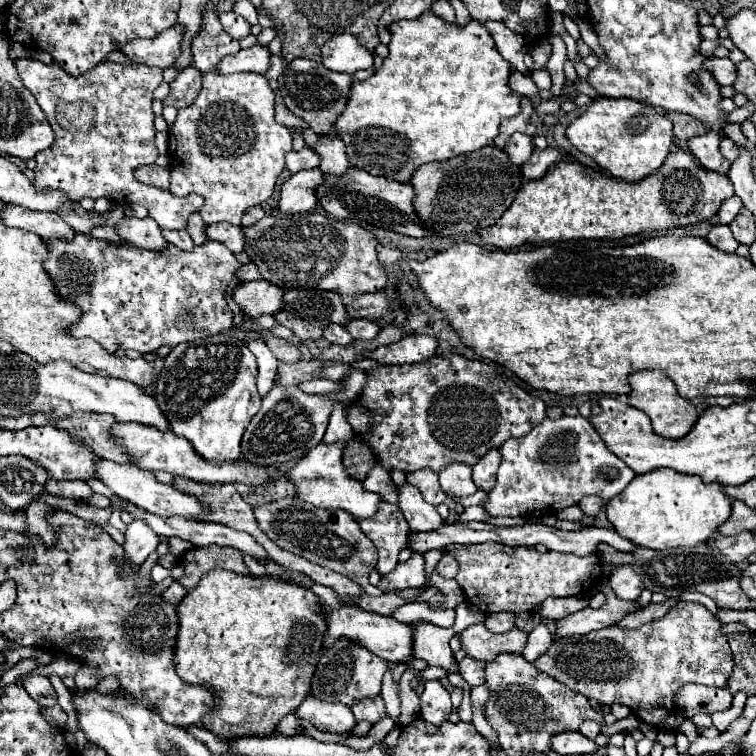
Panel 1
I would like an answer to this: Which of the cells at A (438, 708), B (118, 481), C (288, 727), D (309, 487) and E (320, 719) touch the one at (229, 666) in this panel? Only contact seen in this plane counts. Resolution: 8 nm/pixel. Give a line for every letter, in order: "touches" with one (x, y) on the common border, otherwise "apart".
A: apart
B: apart
C: touches (281, 719)
D: apart
E: touches (301, 703)

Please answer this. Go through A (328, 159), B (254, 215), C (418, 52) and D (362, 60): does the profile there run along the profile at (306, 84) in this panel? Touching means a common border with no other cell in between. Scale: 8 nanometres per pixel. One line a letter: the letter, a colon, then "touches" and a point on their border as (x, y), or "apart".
A: touches (325, 134)
B: apart
C: touches (344, 107)
D: touches (335, 71)

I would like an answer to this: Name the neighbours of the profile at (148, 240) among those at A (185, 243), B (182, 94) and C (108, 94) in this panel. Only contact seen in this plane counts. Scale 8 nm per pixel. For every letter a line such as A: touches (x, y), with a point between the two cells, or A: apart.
A: touches (163, 236)
B: apart
C: touches (155, 221)

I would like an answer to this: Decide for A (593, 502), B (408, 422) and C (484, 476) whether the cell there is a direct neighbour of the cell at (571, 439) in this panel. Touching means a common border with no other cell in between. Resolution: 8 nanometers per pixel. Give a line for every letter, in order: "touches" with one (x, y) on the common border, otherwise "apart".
A: touches (592, 494)
B: touches (523, 435)
C: touches (496, 471)

